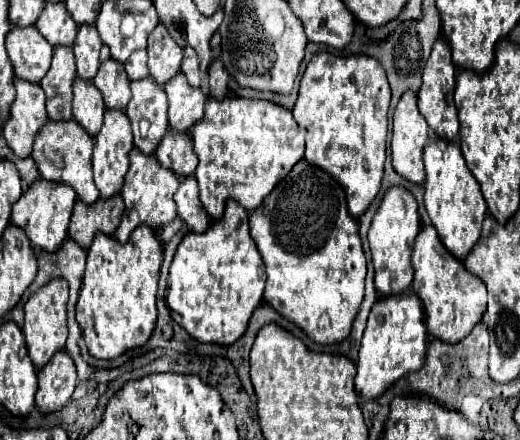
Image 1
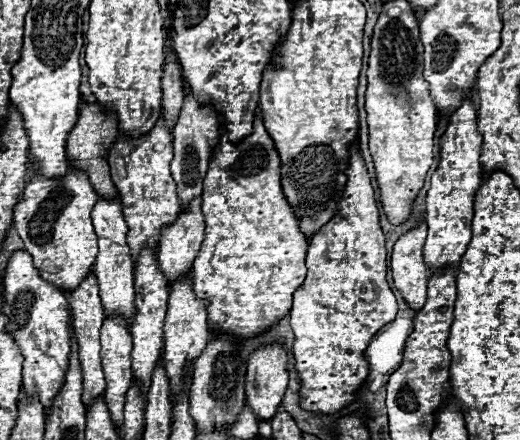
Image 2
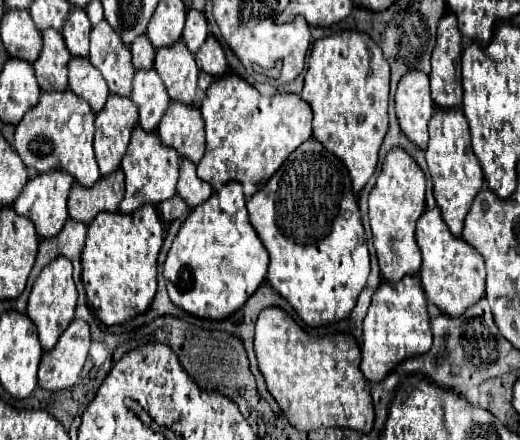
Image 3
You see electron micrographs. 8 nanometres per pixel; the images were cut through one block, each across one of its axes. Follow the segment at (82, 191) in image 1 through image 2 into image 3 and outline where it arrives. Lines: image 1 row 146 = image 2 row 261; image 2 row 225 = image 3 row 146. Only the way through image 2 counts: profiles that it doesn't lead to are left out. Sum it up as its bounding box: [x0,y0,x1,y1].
[14,90,100,186]

